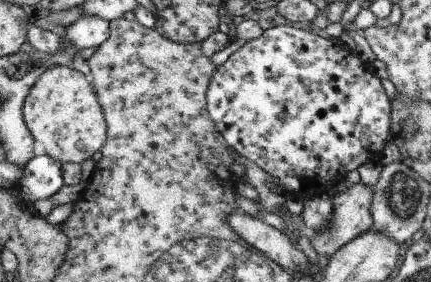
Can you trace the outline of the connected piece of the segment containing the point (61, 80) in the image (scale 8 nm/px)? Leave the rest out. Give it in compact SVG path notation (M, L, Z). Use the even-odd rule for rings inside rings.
M73 66L47 69L29 91L23 115L34 141L42 143L46 154L61 163L83 163L101 150L107 139L107 122L92 82Z

